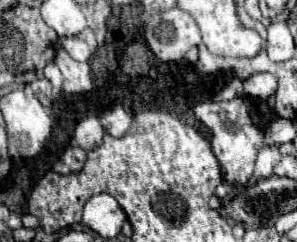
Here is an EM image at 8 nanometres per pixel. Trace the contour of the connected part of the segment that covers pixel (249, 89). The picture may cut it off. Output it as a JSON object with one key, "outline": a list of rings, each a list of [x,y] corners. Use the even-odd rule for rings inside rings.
{"outline":[[[256,73],[244,81],[244,93],[252,99],[266,101],[276,93],[276,77],[272,73]]]}

